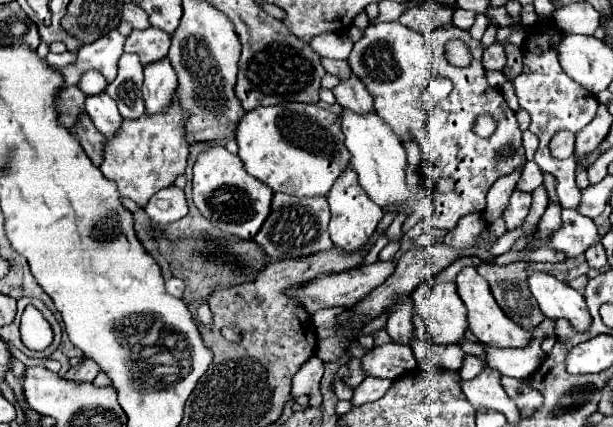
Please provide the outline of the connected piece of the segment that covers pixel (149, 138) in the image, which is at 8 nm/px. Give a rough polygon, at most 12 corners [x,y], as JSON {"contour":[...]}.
{"contour":[[178,98],[162,116],[124,120],[102,174],[146,206],[184,174]]}

